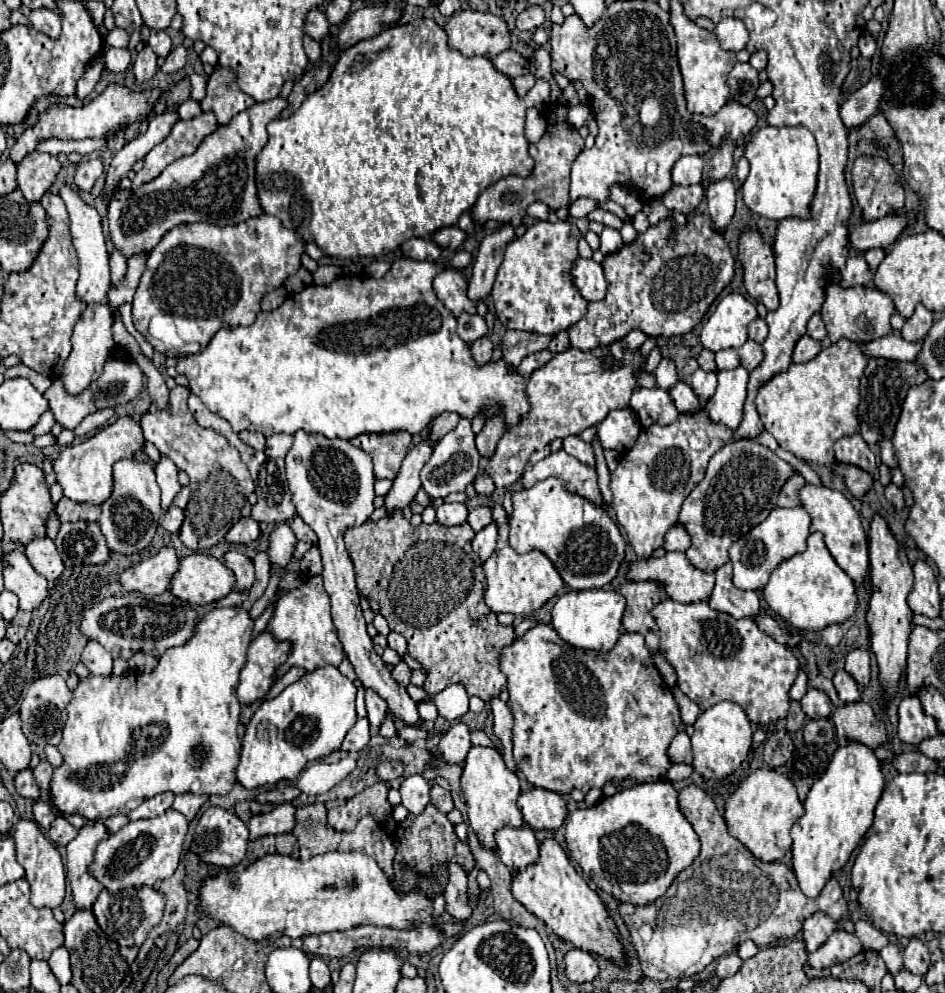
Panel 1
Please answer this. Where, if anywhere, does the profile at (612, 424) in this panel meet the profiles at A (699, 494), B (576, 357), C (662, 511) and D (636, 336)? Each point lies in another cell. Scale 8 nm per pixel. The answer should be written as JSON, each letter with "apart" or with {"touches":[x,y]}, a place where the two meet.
{"A":"apart","B":{"touches":[610,411]},"C":{"touches":[635,441]},"D":"apart"}

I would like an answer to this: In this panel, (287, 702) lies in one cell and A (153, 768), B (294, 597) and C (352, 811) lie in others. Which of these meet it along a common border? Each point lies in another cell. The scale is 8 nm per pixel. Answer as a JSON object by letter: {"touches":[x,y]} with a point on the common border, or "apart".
{"A":{"touches":[238,760]},"B":{"touches":[322,667]},"C":"apart"}

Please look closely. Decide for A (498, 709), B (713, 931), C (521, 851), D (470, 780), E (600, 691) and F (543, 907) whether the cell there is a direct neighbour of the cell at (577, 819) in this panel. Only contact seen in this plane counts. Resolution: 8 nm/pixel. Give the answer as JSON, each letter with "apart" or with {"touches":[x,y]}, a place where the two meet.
{"A":"apart","B":{"touches":[696,835]},"C":"apart","D":"apart","E":{"touches":[651,782]},"F":{"touches":[578,868]}}

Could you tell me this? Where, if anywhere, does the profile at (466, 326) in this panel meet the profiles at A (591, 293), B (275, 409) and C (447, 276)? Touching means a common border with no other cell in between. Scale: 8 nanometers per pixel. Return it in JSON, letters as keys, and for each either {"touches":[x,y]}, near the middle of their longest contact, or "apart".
{"A":"apart","B":{"touches":[458,334]},"C":{"touches":[467,312]}}

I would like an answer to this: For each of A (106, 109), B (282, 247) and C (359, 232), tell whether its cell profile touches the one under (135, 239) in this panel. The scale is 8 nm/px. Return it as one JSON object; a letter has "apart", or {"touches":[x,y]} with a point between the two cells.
{"A":"apart","B":{"touches":[203,223]},"C":{"touches":[254,165]}}

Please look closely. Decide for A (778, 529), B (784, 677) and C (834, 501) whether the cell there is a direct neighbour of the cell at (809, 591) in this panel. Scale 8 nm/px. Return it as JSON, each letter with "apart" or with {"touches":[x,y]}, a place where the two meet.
{"A":{"touches":[785,559]},"B":"apart","C":{"touches":[834,558]}}

